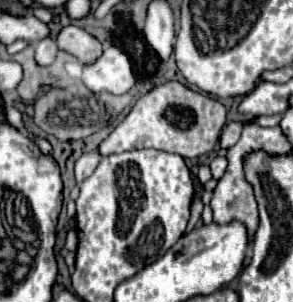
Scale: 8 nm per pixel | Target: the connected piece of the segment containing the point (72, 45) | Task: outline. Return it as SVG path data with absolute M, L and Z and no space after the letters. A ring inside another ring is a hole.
M73 24L61 28L61 32L57 34L57 46L71 52L75 58L79 58L81 64L95 62L95 58L99 58L99 54L103 52L103 44L99 40Z

